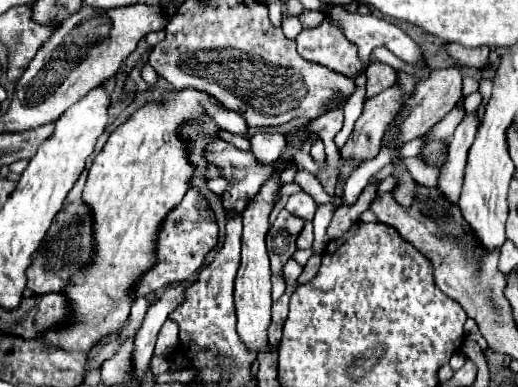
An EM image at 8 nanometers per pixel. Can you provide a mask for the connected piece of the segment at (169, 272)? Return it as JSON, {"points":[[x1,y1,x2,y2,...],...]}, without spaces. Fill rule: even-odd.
{"points":[[189,189,183,201,177,209,169,213,169,217,163,223,163,229,157,239,157,265,147,271,147,275,141,277,139,287,135,287,135,295,145,297,161,287,179,285,187,281,205,261,205,255,217,245,217,223,215,215,209,211,203,197,197,193,197,189]]}

